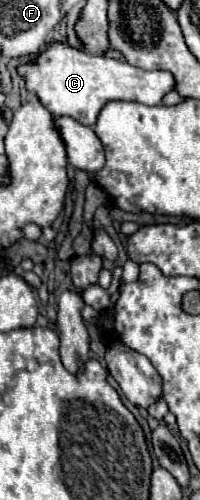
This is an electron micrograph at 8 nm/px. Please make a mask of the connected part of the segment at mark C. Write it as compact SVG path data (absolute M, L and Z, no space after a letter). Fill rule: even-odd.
M53 41L49 43L43 51L39 51L35 55L33 61L21 63L17 65L17 73L21 75L21 79L25 81L25 89L31 93L37 93L39 101L43 103L43 107L53 113L55 117L59 115L67 115L73 117L75 121L83 123L83 125L95 125L99 109L111 101L111 99L123 99L123 101L137 101L143 105L159 105L161 97L173 89L175 79L171 77L171 73L167 71L145 71L139 67L133 67L121 59L109 59L105 55L89 55L77 47L71 47L69 43L63 41Z

